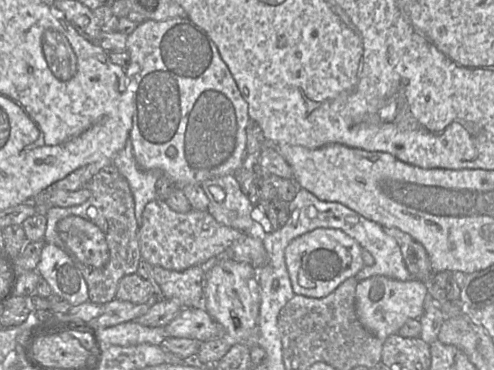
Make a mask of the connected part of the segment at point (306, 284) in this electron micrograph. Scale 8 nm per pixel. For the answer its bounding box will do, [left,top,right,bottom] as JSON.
[285,228,364,298]

